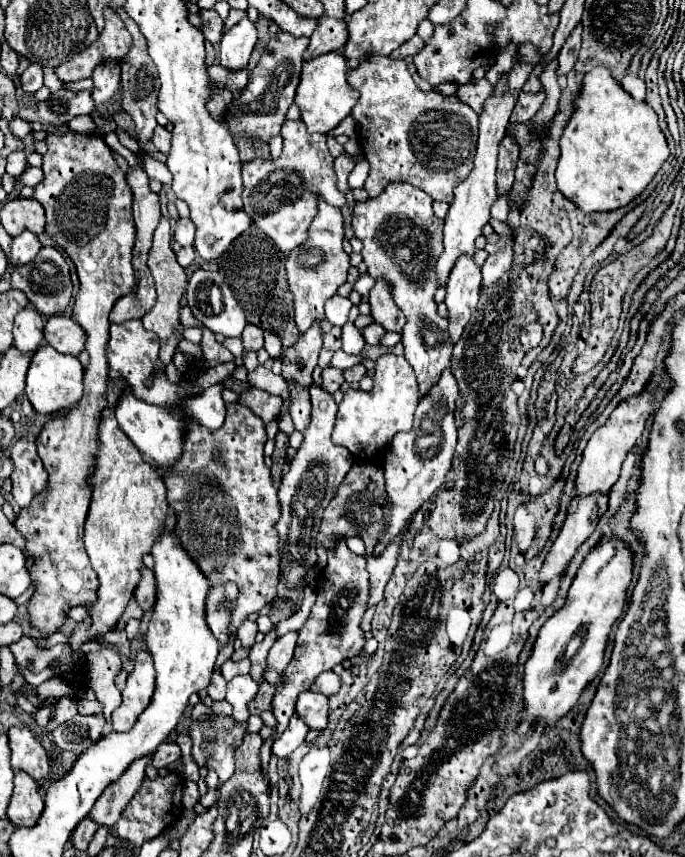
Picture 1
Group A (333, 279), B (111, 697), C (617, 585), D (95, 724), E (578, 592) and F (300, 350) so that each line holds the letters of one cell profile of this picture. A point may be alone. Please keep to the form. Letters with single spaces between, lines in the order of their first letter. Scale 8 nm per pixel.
A
B
C E
D
F

